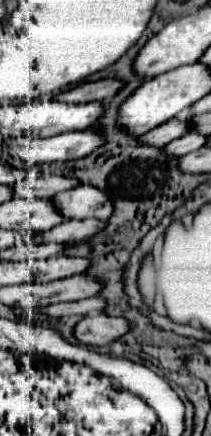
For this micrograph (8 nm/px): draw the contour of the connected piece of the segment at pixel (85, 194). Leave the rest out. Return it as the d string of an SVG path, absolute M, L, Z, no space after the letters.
M81 184L73 190L59 192L53 198L55 206L63 216L69 220L83 220L83 218L99 218L109 220L109 214L113 214L113 202L101 194L95 186Z

